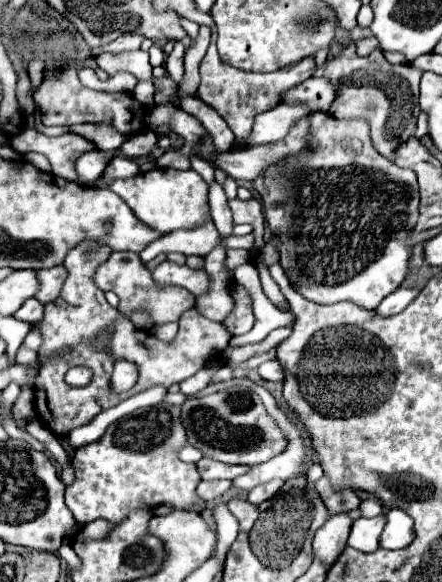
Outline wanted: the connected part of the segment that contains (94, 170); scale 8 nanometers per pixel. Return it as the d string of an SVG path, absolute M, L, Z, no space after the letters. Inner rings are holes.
M95 150L85 153L76 161L76 172L82 183L95 181L105 170L116 151Z

